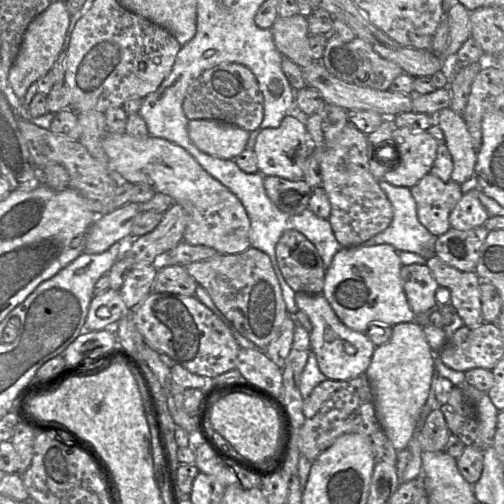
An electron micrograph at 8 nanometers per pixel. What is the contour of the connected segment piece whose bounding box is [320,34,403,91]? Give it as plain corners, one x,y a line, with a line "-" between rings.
329,34
320,62
331,75
346,83
381,91
388,90
392,81
403,73
396,63
382,58
359,37
343,42
336,35

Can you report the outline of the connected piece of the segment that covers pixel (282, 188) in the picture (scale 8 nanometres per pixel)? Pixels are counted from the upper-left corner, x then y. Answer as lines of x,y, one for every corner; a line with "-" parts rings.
266,176
264,187
271,202
287,216
299,215
307,209
313,191
304,179
289,181
277,176

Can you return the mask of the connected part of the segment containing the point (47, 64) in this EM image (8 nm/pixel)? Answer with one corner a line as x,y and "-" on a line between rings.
52,1
48,8
36,16
28,25
17,57
9,71
8,81
12,92
23,100
28,88
39,78
45,76
61,53
71,15
65,2

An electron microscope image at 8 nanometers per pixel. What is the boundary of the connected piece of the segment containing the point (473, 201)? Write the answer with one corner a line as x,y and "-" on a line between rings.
470,184
468,191
463,193
461,199
452,209
449,221
451,228
469,230
484,225
489,217
486,208
482,205
475,194
475,189

